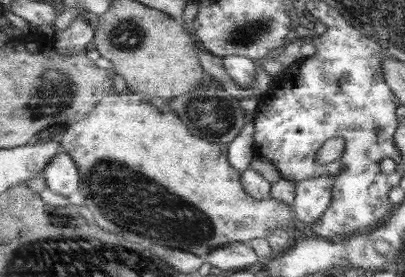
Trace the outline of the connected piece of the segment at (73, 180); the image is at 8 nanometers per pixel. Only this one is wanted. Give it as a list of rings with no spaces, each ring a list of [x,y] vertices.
[[[63,152],[57,154],[45,170],[43,176],[47,179],[48,188],[63,197],[79,192],[81,188],[81,172],[79,165],[71,155]]]

